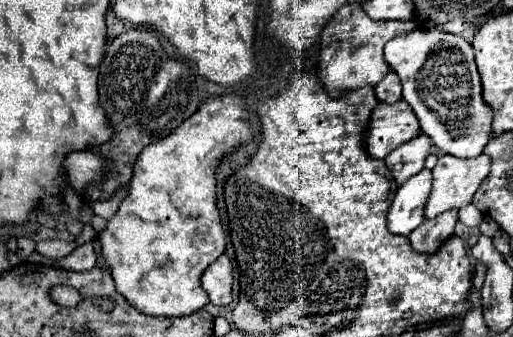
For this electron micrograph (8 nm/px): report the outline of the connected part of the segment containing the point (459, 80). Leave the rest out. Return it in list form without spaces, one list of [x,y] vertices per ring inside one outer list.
[[[417,27],[385,45],[385,61],[399,75],[403,99],[415,111],[421,131],[431,137],[437,151],[455,157],[479,157],[483,153],[491,139],[493,111],[481,97],[481,79],[469,41],[441,29],[421,31]]]

